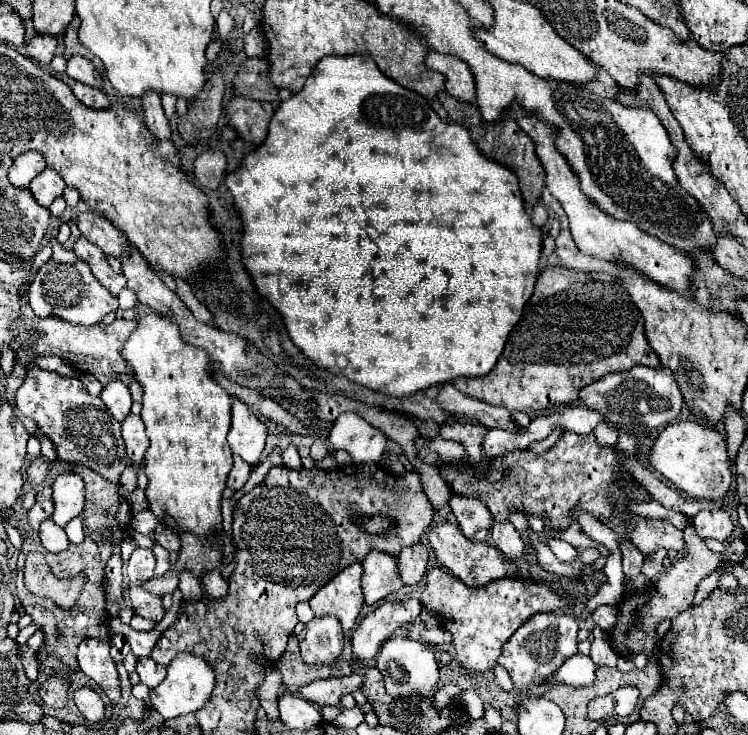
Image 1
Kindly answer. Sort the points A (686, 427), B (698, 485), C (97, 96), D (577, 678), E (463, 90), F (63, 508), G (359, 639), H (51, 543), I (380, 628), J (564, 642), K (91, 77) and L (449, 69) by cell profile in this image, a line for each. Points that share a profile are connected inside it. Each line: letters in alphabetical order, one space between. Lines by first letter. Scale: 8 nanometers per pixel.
A B
C
D
E L
F
G I
H
J
K

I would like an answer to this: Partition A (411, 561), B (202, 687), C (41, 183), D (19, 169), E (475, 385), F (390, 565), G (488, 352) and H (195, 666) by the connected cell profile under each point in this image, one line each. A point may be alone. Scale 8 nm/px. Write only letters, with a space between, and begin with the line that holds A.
A
B H
C
D
E
F
G

